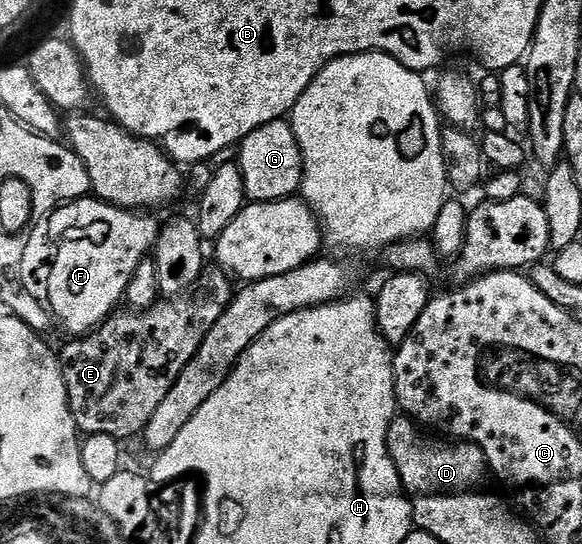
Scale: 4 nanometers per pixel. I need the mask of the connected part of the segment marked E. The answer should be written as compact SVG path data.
M206 268L193 288L180 298L158 300L148 310L114 313L92 334L69 340L59 350L59 361L65 372L69 411L73 414L78 431L85 436L102 434L118 440L133 438L136 434L138 437L151 416L155 416L155 408L159 408L159 404L163 404L167 397L167 392L171 392L171 384L179 380L179 372L183 372L191 356L199 352L199 344L203 344L207 332L215 328L215 320L223 316L223 312L233 301L234 293L235 286L230 275L220 268Z

